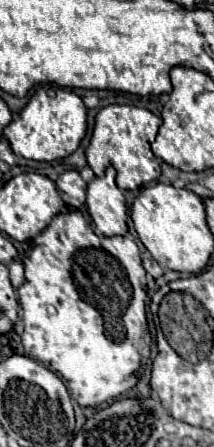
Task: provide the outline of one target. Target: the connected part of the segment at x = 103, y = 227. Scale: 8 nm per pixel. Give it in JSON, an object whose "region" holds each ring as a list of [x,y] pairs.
{"region":[[[107,168],[103,178],[95,178],[87,186],[87,210],[95,222],[97,236],[125,236],[127,234],[127,206],[125,196],[115,184],[113,168]]]}

